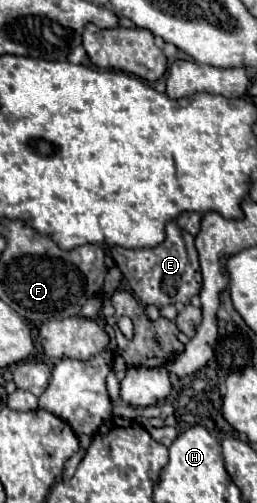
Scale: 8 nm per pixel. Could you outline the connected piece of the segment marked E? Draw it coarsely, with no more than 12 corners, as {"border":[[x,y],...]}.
{"border":[[173,220],[163,244],[113,246],[145,306],[189,304],[201,290],[193,236]]}

